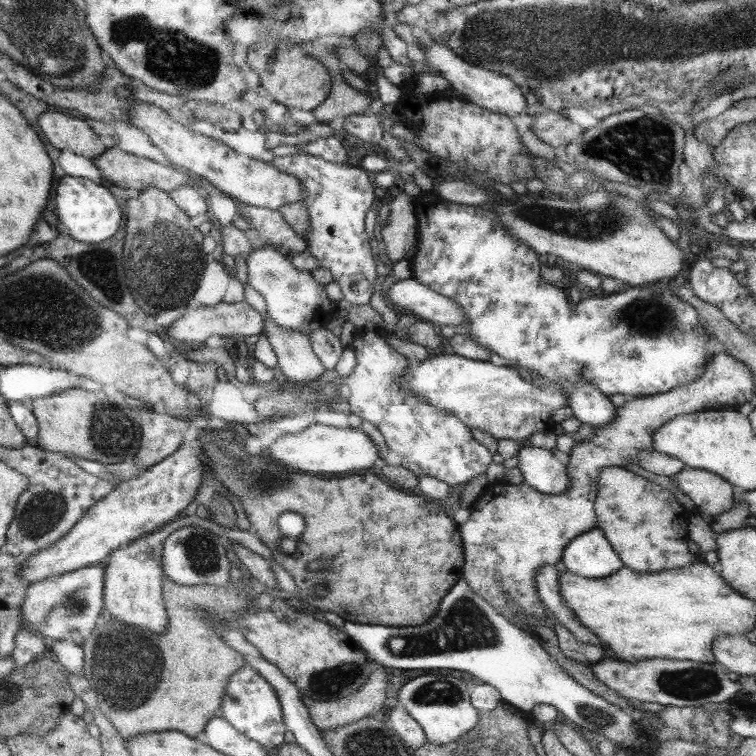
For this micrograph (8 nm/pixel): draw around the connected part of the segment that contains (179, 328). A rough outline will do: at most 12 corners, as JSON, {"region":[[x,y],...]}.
{"region":[[248,300],[186,310],[166,328],[187,349],[212,336],[262,334]]}

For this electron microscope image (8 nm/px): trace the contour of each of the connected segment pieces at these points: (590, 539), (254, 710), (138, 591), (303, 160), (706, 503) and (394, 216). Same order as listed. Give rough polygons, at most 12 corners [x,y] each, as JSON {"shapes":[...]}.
{"shapes":[[[597,526],[571,540],[562,562],[584,578],[624,567]],[[248,664],[219,716],[268,751],[284,744],[279,692]],[[181,515],[111,553],[105,608],[120,622],[166,632],[162,544],[192,524],[274,561],[248,530]],[[304,152],[268,163],[296,177],[307,250],[343,299],[378,282],[364,232],[376,198],[364,169]],[[685,466],[671,480],[710,518],[737,502],[732,484]],[[388,198],[378,231],[384,259],[396,263],[418,244],[414,198]]]}

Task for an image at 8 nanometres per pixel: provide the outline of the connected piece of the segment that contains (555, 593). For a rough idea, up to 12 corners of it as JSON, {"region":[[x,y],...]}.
{"region":[[544,564],[536,590],[580,644],[600,646],[598,635],[582,625],[560,595],[559,571]]}

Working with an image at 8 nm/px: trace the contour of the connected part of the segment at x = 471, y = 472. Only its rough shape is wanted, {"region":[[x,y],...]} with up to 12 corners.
{"region":[[355,333],[343,388],[417,477],[464,487],[493,463],[466,423],[402,391],[409,362]]}

